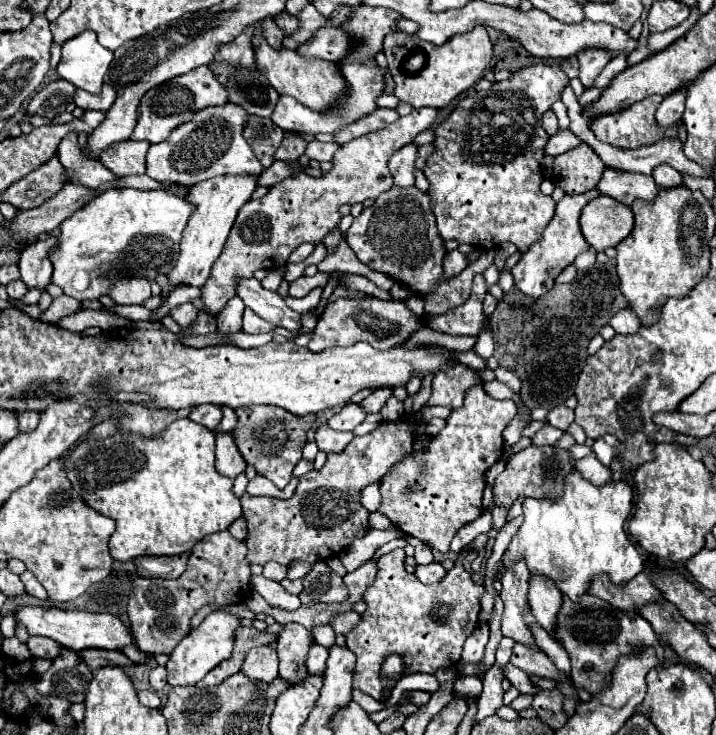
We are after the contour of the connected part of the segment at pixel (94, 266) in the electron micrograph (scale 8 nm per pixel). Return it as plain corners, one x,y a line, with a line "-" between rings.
112,188
96,196
88,206
82,206
72,218
60,224
60,248
52,250
52,284
60,286
66,296
76,300
98,300
108,292
114,278
144,276
154,280
158,274
168,274
178,258
182,230
194,206
168,190
134,190

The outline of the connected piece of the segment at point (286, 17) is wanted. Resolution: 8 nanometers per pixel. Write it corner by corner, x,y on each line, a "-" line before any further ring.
280,12
274,16
276,18
276,24
280,26
280,30
284,30
284,34
292,34
298,30
298,16
292,16
292,14
286,14
286,12

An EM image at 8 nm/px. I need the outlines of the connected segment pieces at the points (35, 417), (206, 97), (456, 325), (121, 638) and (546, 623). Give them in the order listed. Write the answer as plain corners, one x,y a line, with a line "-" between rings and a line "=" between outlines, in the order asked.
20,412
18,414
18,430
20,432
30,432
32,428
38,426
40,414
38,412
=
200,66
188,74
176,76
144,94
138,106
138,124
132,132
132,140
148,140
152,144
158,144
168,138
168,134
182,122
188,122
196,110
202,110
204,106
220,106
226,104
228,92
222,84
218,84
216,76
208,66
=
478,274
474,280
474,286
472,286
472,294
462,306
450,310
448,314
436,316
436,318
432,318
432,322
426,322
426,324
444,334
478,336
490,324
488,316
482,310
486,290
488,290
486,280
482,274
=
22,606
14,610
16,624
22,624
30,636
52,638
60,648
66,650
84,650
84,648
102,648
102,650
120,650
132,642
128,628
112,614
92,614
82,610
62,610
62,608
40,608
40,606
=
530,574
528,584
528,604
534,618
542,624
544,630
548,630
548,634
554,634
556,614
562,604
560,590
556,590
556,584
548,582
548,578
540,578
540,574

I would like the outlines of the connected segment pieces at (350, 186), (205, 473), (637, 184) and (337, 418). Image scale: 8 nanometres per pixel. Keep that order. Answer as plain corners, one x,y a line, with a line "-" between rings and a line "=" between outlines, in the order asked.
430,106
412,110
408,116
398,118
394,124
388,124
380,132
372,132
372,134
360,136
360,138
356,138
356,140
340,146
338,152
336,152
336,156
334,156
334,168
328,174
322,174
320,178
312,178
306,172
296,172
296,174
284,178
282,182
278,182
276,186
272,186
264,198
246,202
240,208
238,218
236,218
236,222
234,222
234,226
230,230
230,236
226,240
226,246
224,246
220,258
214,262
212,274
210,274
208,282
202,288
202,300
206,304
206,312
208,314
218,314
226,306
226,302
232,296
236,296
236,278
250,278
252,272
256,272
260,268
264,268
264,270
276,270
276,268
280,268
280,266
284,266
288,262
290,254
302,242
322,242
322,238
332,228
338,226
338,222
340,222
338,208
342,204
364,202
366,198
376,198
382,192
390,190
394,186
394,182
392,182
392,174
388,170
388,158
396,150
400,150
402,146
414,142
414,138
420,132
428,130
430,124
436,120
436,116
438,116
438,110
436,108
430,108
=
188,418
184,420
178,420
178,422
172,422
168,426
168,430
164,434
158,434
156,438
140,438
140,434
114,434
114,438
104,438
104,440
86,440
82,442
68,458
66,462
66,476
68,480
72,482
72,488
84,498
84,502
94,508
96,512
108,516
108,518
114,518
116,522
116,532
112,534
110,538
110,556
114,560
120,560
120,562
126,562
126,560
132,560
132,558
138,558
138,556
174,556
174,554
182,554
182,552
190,552
192,546
196,542
200,542
202,538
214,534
214,532
220,532
220,530
226,530
236,518
242,516
242,508
240,508
240,500
232,494
232,480
230,478
224,478
216,472
214,468
214,432
208,430
206,426
202,424
196,424
=
606,168
598,190
626,206
632,206
634,200
642,198
646,202
652,202
658,194
658,186
652,176
646,174
634,174
634,172
616,172
612,168
=
348,404
348,406
344,406
338,414
334,414
334,416
328,420
328,426
330,426
332,430
352,432
364,418
366,418
366,412
360,410
360,406

